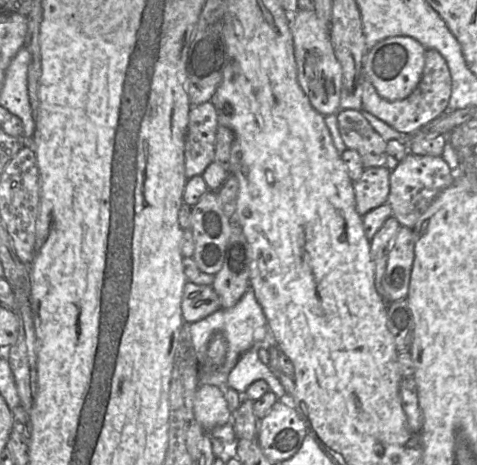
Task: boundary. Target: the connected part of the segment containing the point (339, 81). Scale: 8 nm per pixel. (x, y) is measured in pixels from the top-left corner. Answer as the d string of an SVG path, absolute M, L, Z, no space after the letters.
M298 8L290 17L298 82L312 107L321 115L337 113L343 84L342 68L330 37L330 25L318 18L313 8Z

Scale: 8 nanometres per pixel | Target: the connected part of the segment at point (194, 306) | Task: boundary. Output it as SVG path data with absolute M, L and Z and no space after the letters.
M185 283L181 302L181 312L186 323L194 323L221 309L218 295L212 286Z

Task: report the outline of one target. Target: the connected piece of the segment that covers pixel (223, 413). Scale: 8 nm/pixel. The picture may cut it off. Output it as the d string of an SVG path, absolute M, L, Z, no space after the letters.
M200 385L193 401L193 417L206 433L232 421L224 394L214 385Z

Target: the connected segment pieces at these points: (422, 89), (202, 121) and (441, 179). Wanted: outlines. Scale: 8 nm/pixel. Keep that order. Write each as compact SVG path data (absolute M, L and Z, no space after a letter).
M434 49L425 50L425 61L420 81L413 92L404 99L389 101L382 98L368 78L363 78L362 108L403 136L412 135L421 126L431 122L446 112L451 95L451 76L446 61L441 54Z
M211 101L191 107L185 142L185 174L188 179L202 175L214 161L218 125L218 115Z
M408 152L390 171L387 203L392 209L392 216L400 225L413 229L438 194L452 185L454 180L455 172L442 156L416 155Z

